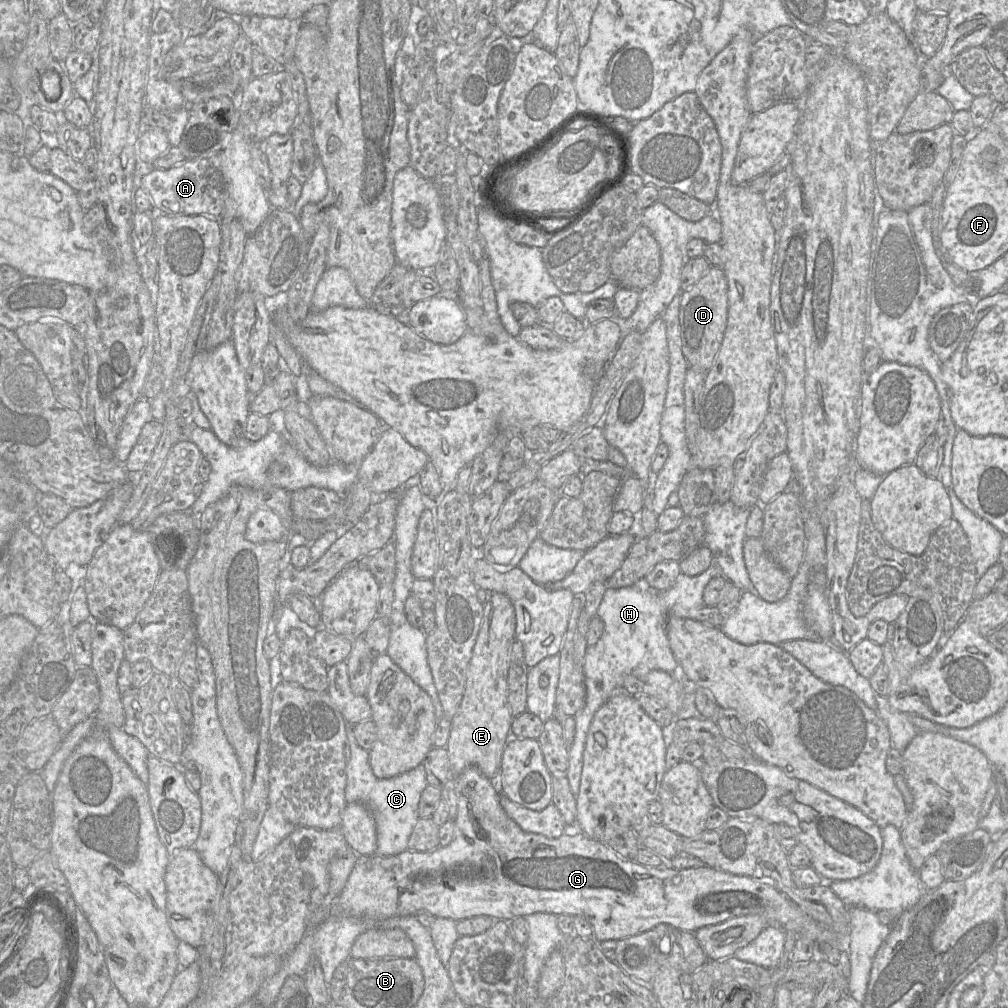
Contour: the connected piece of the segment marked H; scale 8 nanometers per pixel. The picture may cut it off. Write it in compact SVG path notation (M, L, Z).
M712 557L711 565L703 573L697 576L680 573L675 585L666 591L649 589L644 583L619 589L609 587L606 589L597 611L597 615L604 622L604 632L594 646L587 647L584 659L586 703L574 716L576 730L569 749L567 778L575 796L580 791L584 749L595 713L613 694L624 692L620 691L624 677L639 666L679 674L678 663L673 656L666 632L667 620L672 615L695 619L704 606L704 588L717 576L722 576L722 569Z

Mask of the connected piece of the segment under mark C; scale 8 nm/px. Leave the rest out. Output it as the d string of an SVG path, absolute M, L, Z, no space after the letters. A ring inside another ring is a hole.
M346 722L346 737L350 745L351 757L346 765L345 798L348 804L362 803L372 813L377 834L376 854L382 856L397 855L408 849L409 837L418 821L421 794L428 785L425 767L421 763L414 769L398 776L379 779L371 769L369 751L357 742L353 725Z

